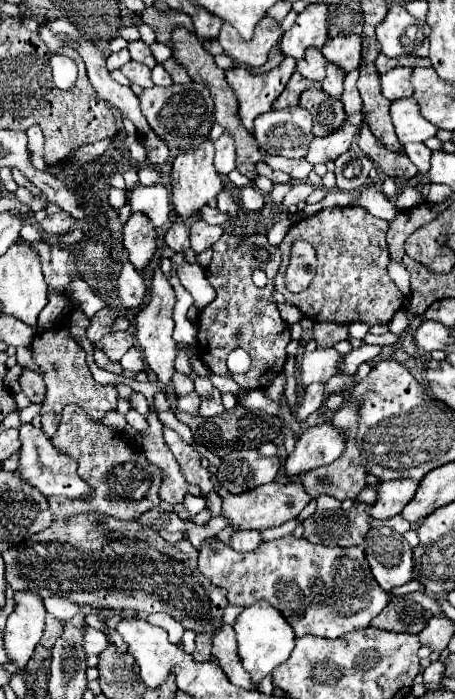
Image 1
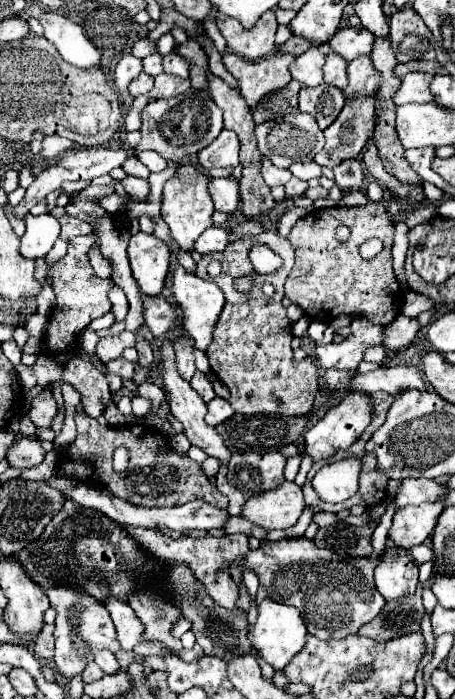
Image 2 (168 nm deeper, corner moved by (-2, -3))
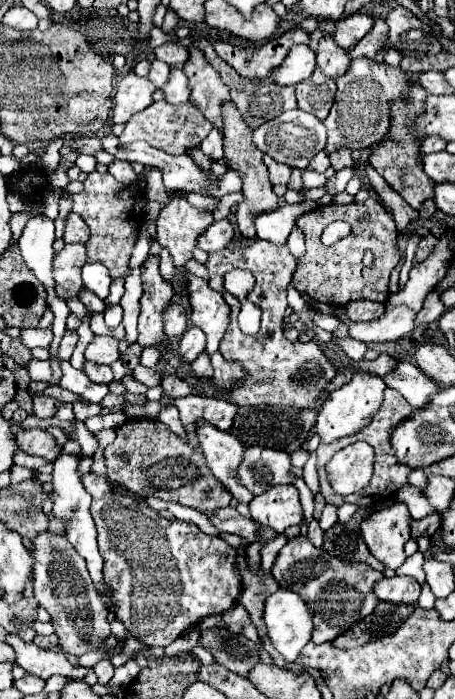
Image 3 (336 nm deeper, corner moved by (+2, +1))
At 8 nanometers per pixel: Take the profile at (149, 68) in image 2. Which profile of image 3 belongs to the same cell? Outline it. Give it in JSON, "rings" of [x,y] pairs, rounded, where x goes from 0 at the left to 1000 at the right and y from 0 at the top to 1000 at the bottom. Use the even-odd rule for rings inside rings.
{"rings":[[[336,84],[332,87],[332,99],[327,99],[327,107],[323,107],[345,124],[358,124],[358,119],[367,116],[367,110],[371,110],[371,96],[367,96],[367,90],[358,90],[358,87],[345,87],[345,84]]]}

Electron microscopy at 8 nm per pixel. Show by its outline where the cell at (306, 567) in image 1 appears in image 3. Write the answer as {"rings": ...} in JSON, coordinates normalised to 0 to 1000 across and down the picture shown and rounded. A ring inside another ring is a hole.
{"rings":[[[666,765],[631,774],[631,780],[613,788],[600,805],[596,820],[613,840],[657,848],[657,854],[675,863],[675,868],[684,868],[692,920],[741,914],[785,888],[815,880],[833,863],[833,857],[824,857],[820,851],[820,837],[842,825],[837,817],[824,817],[807,805],[763,805],[719,791],[714,785],[692,783]]]}

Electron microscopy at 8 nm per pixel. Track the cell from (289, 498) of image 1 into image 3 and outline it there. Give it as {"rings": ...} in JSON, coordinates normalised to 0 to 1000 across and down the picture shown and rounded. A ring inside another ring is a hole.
{"rings":[[[604,694],[587,700],[582,705],[556,711],[547,728],[565,748],[578,748],[609,763],[622,763],[631,754],[662,748],[666,740],[657,702],[648,694]]]}

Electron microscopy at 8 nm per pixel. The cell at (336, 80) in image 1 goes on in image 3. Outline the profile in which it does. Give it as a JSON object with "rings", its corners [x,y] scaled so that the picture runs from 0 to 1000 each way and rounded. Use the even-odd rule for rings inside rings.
{"rings":[[[714,50],[701,59],[701,70],[697,70],[697,96],[710,102],[710,107],[741,113],[745,107],[754,107],[767,96],[767,82],[763,76],[736,64],[727,50]]]}

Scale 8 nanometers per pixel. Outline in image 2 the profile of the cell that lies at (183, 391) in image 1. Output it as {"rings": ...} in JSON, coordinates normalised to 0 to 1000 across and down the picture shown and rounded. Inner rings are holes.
{"rings":[[[398,482],[385,494],[385,522],[393,536],[407,545],[420,545],[429,534],[429,508],[424,508],[424,488],[415,482]]]}

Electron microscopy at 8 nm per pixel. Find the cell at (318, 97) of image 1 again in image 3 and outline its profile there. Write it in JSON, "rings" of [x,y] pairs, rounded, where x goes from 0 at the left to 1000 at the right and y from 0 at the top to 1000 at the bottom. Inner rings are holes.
{"rings":[[[692,99],[679,113],[648,122],[648,130],[653,130],[657,156],[697,165],[705,173],[719,167],[732,150],[732,139],[736,139],[732,113],[714,110],[701,99]]]}

